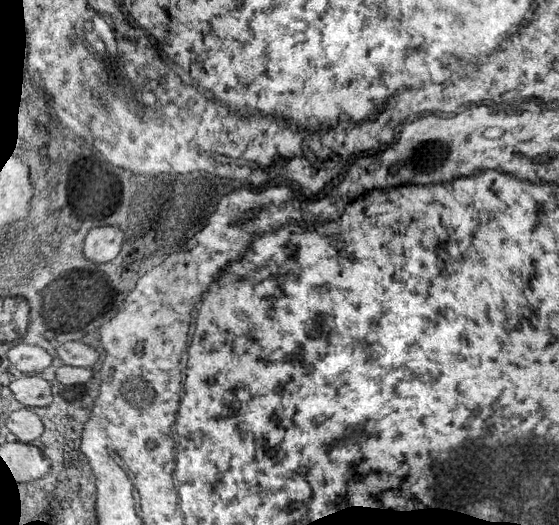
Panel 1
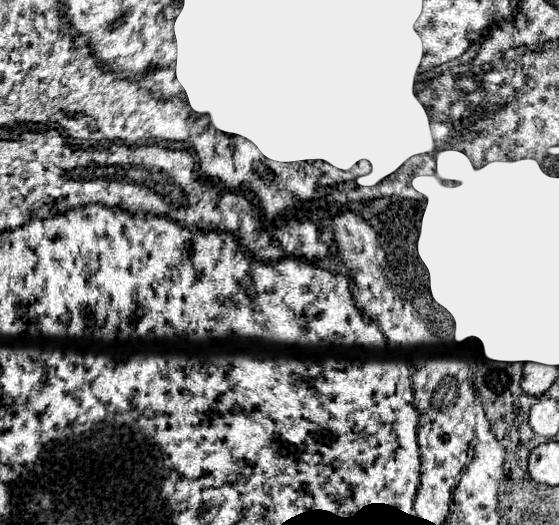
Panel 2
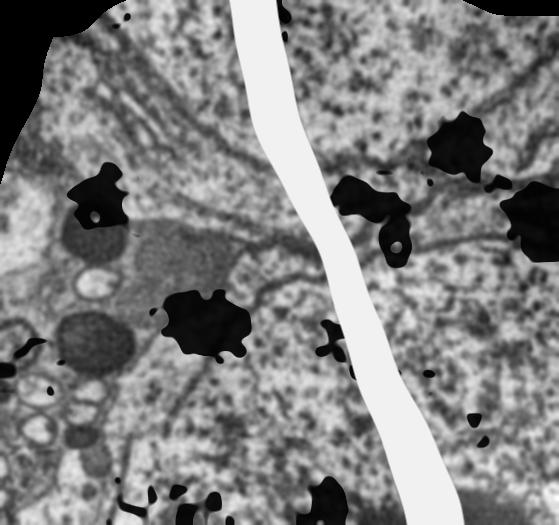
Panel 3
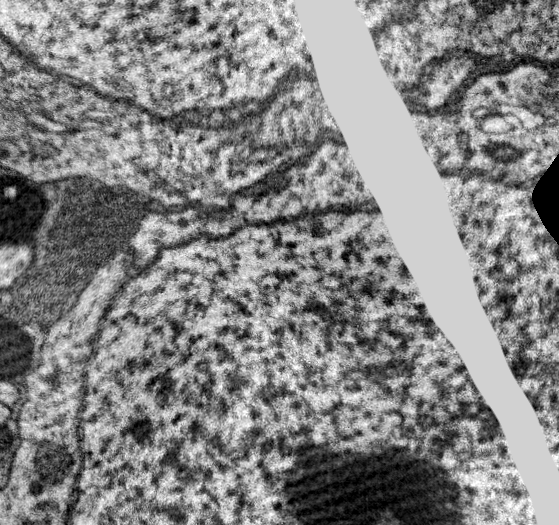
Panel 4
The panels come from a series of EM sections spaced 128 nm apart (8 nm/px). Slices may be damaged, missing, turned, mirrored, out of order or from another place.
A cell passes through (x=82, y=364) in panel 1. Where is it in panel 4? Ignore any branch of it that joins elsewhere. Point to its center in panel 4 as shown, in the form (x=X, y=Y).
(x=2, y=391)

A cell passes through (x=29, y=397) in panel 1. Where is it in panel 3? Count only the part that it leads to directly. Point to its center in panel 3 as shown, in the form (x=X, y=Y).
(x=38, y=430)

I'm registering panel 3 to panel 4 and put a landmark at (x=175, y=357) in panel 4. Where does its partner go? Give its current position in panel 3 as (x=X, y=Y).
(x=278, y=398)

